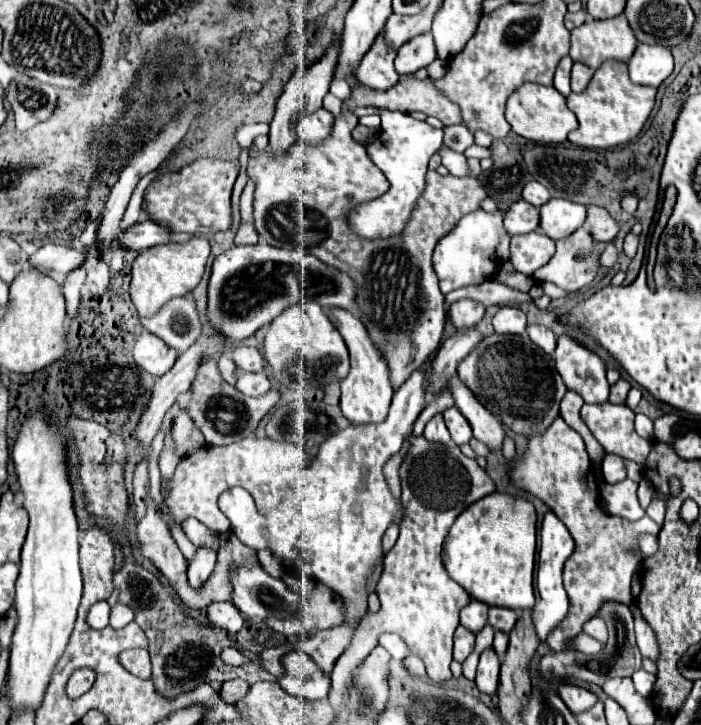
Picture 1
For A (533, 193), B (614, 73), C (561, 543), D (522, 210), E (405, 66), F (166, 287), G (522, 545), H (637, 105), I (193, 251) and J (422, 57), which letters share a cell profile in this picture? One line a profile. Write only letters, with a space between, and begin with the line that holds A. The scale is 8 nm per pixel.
A
B H
C
D
E J
F I
G

